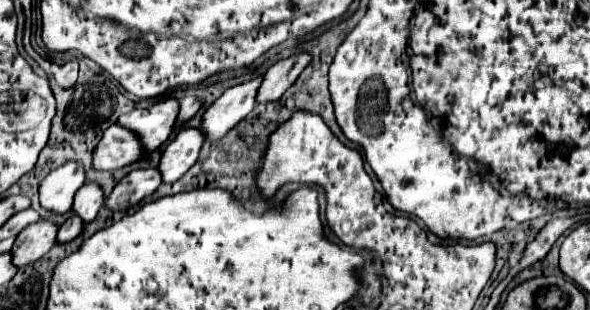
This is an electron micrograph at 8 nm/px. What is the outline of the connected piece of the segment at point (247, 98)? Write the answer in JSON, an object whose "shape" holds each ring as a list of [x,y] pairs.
{"shape":[[[255,77],[245,85],[227,89],[203,115],[201,131],[207,139],[221,139],[231,127],[245,119],[255,107],[255,97],[263,77]]]}

